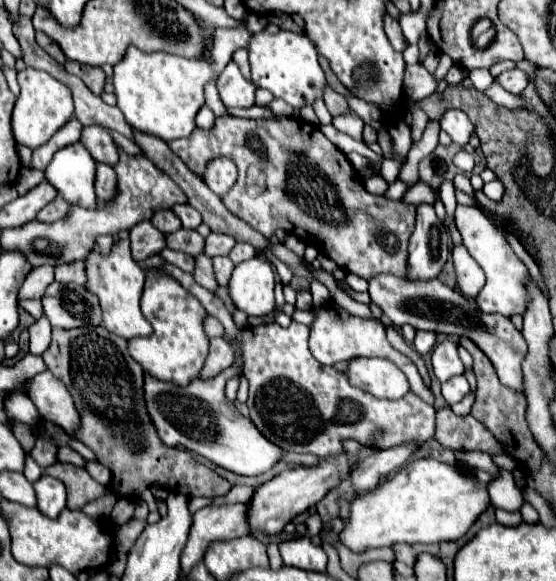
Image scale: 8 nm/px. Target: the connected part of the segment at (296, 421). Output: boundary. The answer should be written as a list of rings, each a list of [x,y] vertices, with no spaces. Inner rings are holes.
[[[164,265],[164,269],[192,295],[196,295],[206,311],[224,325],[226,337],[230,341],[242,345],[240,357],[244,363],[244,375],[250,381],[250,419],[266,439],[284,451],[328,457],[344,453],[344,439],[356,439],[362,445],[390,449],[404,443],[421,445],[434,437],[436,411],[414,393],[408,393],[396,401],[376,399],[374,395],[368,395],[368,391],[352,387],[346,373],[316,363],[308,347],[308,325],[292,321],[288,329],[280,327],[278,323],[270,323],[240,331],[236,329],[222,299],[200,287],[196,279],[192,279],[192,273],[180,271],[180,267],[172,265]]]

